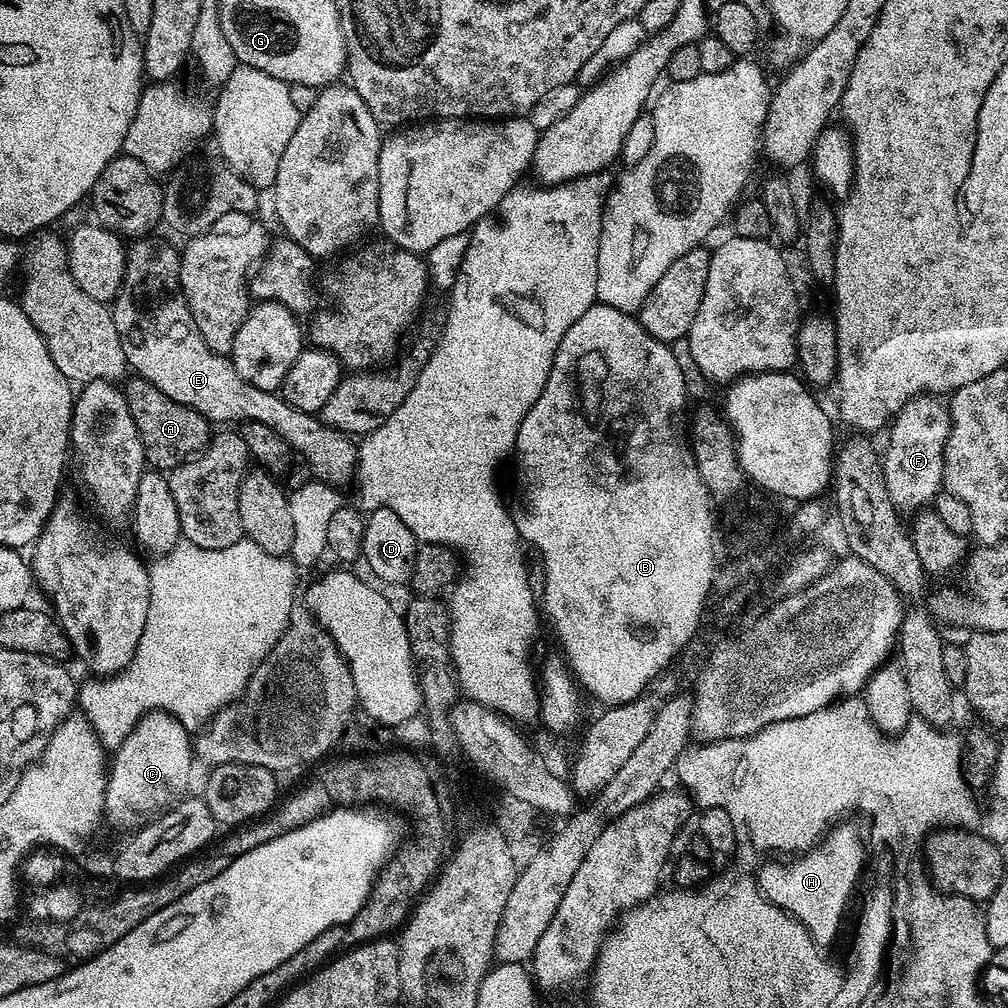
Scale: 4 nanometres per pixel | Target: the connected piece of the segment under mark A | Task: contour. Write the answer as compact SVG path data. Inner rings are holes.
M137 376L131 377L122 391L142 441L145 463L149 467L171 470L183 460L190 460L196 453L204 451L210 439L210 422L198 414L198 410L190 410L190 406L174 402L174 398L166 398L166 394L162 394L162 390L158 390L153 383Z

